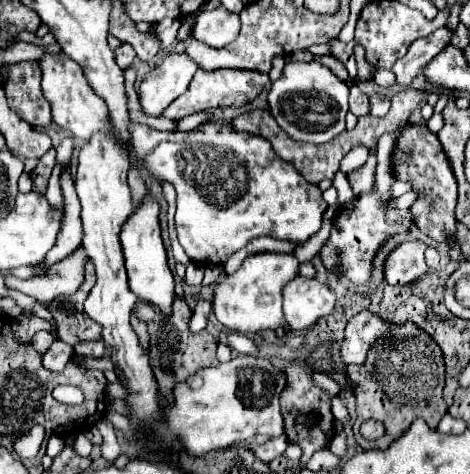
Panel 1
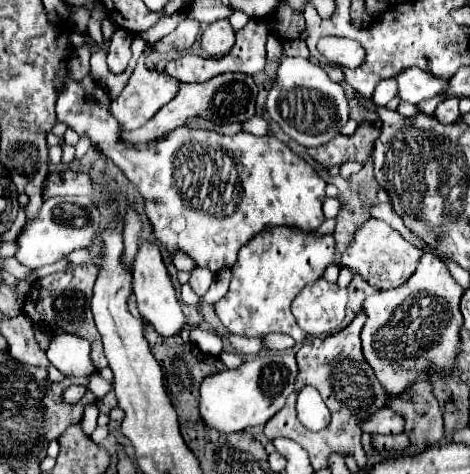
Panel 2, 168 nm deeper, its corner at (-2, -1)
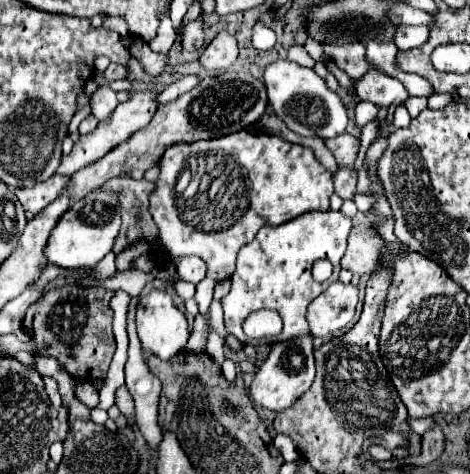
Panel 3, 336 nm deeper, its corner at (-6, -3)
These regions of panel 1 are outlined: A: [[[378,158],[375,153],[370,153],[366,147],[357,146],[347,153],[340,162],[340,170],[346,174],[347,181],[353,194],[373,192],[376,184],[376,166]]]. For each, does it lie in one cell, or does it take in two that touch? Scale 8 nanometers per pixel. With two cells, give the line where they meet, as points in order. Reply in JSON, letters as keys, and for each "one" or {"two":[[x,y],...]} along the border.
{"A":{"two":[[371,153],[363,164],[351,169],[346,174]]}}

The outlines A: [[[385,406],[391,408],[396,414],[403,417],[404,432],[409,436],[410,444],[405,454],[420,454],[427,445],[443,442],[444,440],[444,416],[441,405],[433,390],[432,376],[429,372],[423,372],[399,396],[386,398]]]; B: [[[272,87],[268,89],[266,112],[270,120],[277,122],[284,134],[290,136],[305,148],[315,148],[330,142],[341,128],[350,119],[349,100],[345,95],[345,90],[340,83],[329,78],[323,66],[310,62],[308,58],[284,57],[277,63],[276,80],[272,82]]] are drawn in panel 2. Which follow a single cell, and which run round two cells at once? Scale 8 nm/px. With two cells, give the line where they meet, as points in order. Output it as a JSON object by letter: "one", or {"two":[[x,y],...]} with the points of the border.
{"A":"one","B":"one"}

